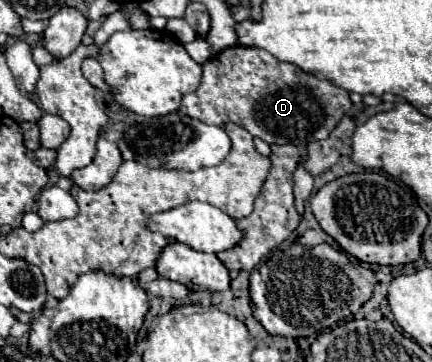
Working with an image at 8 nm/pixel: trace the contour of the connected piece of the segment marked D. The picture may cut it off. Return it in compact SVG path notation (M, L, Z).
M235 45L223 49L203 65L201 83L197 91L183 95L179 113L207 125L233 121L269 145L291 143L305 149L313 141L327 139L351 105L349 93L331 81L317 79L293 63L279 63L265 49Z

